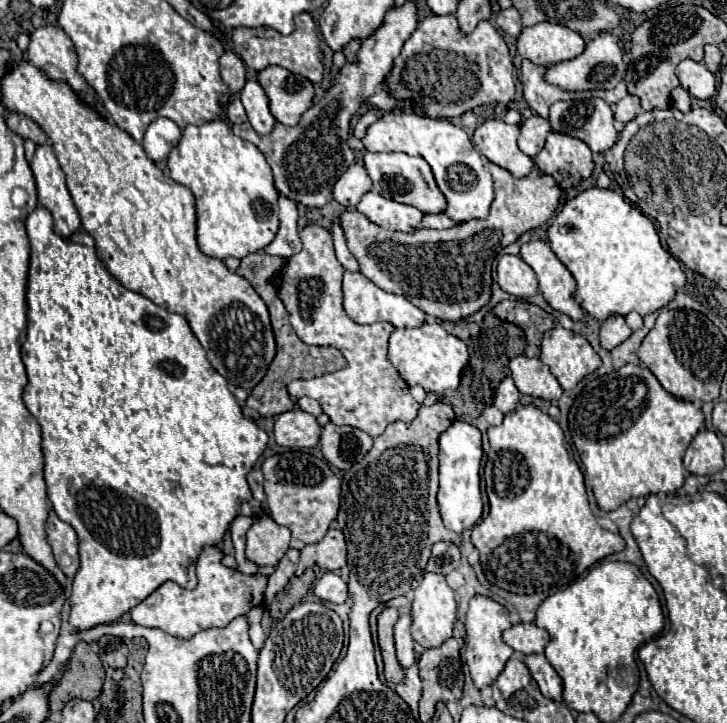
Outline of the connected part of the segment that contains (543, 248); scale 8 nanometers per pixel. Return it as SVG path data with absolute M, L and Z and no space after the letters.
M531 240L521 246L521 258L533 268L539 280L539 292L557 312L567 314L571 320L583 318L583 308L573 300L575 280L571 272L553 254L551 246L543 240Z

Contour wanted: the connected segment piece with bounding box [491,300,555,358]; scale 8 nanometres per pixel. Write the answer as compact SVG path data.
M503 300L491 310L499 320L519 326L527 336L527 358L539 356L541 338L555 326L555 318L535 304L523 300Z

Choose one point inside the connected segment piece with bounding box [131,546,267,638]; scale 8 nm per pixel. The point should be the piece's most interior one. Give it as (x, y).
(222, 594)

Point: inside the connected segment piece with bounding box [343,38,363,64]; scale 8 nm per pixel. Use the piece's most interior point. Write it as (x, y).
(352, 48)

